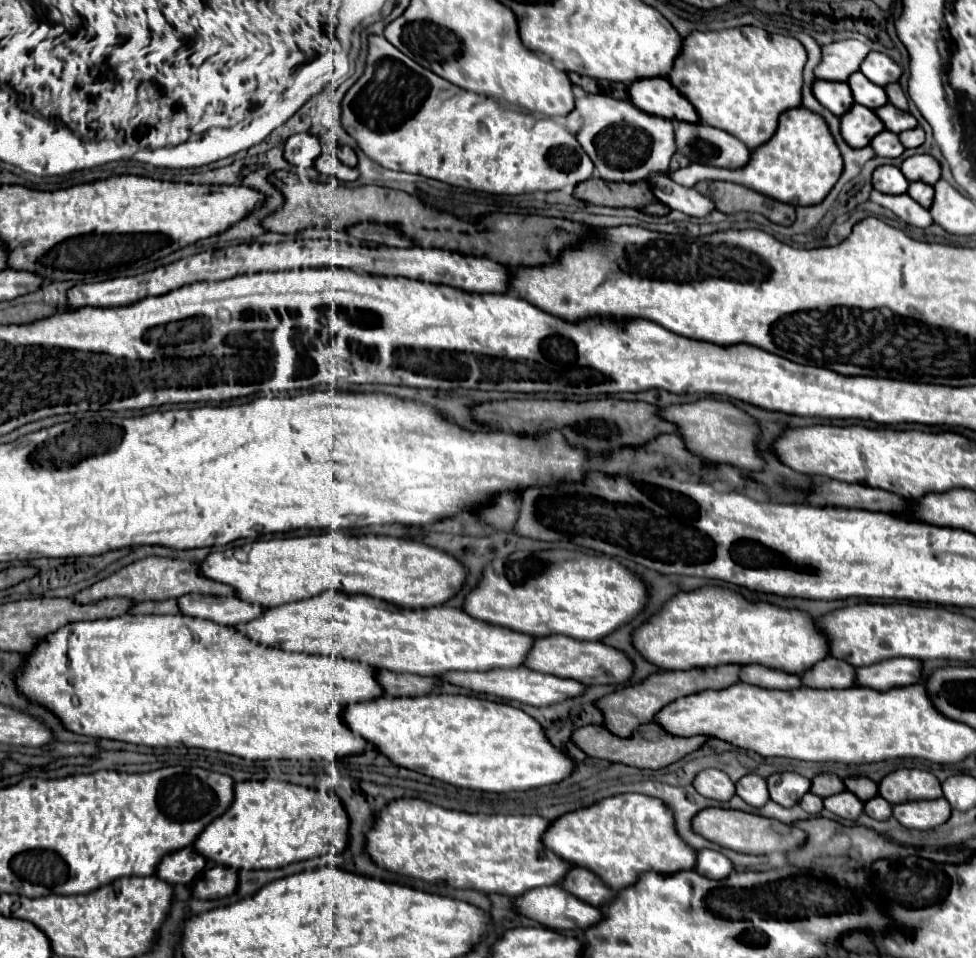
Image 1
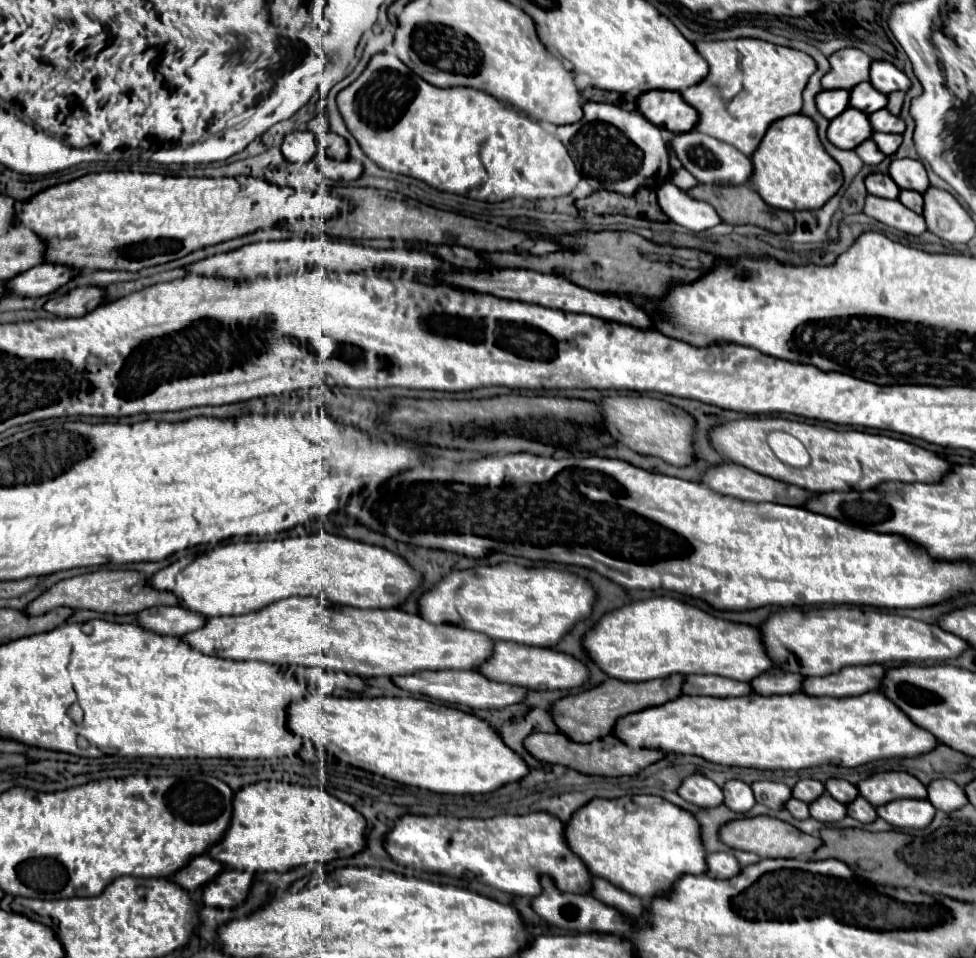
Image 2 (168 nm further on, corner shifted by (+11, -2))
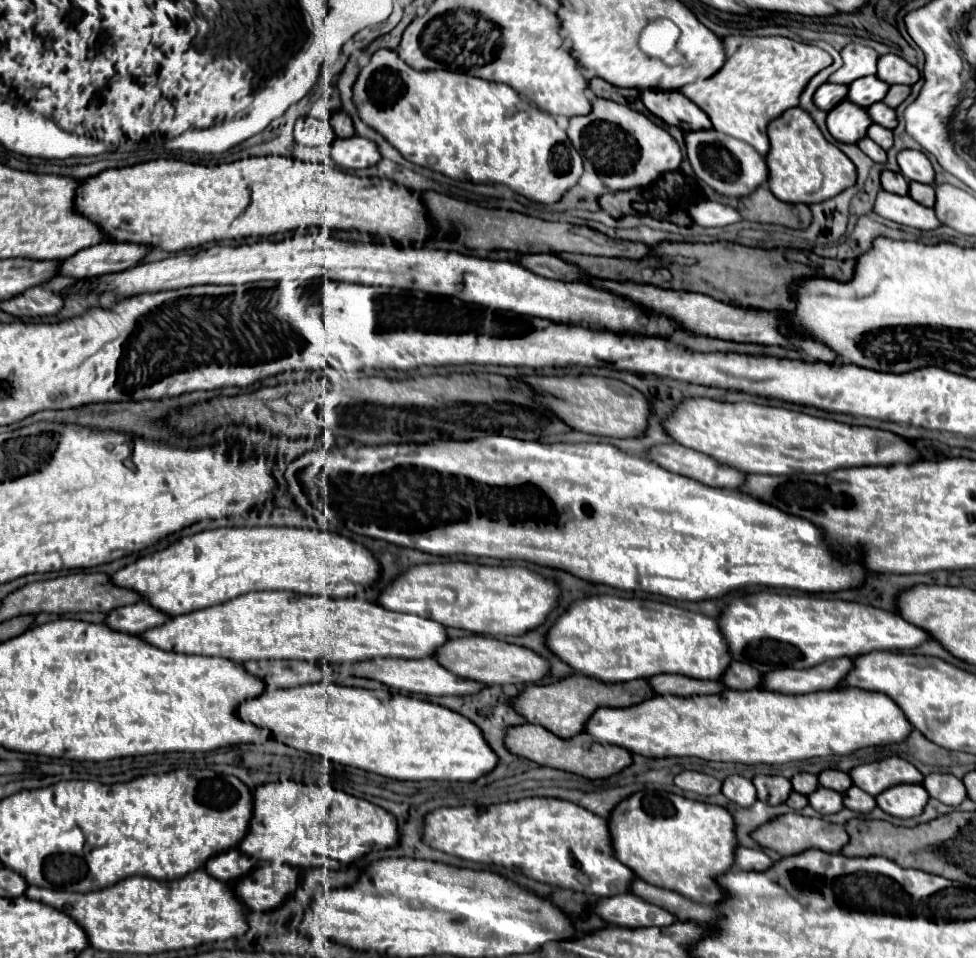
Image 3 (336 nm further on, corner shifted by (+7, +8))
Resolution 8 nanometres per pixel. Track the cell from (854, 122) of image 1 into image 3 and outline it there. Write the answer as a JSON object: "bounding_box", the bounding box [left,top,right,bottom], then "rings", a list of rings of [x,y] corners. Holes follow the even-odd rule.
{"bounding_box":[826,100,872,144],"rings":[[[848,100],[840,102],[840,106],[828,112],[826,118],[828,132],[838,142],[846,142],[846,144],[856,144],[860,138],[864,138],[870,124],[872,120],[868,118],[868,112]]]}

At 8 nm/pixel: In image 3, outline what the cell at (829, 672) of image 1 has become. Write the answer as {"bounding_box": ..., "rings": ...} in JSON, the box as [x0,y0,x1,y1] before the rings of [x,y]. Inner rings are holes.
{"bounding_box":[720,662,760,690],"rings":[[[732,662],[724,676],[720,678],[720,682],[724,684],[724,688],[728,690],[752,690],[758,688],[760,684],[760,674],[756,674],[752,670],[752,666],[748,664],[740,664],[740,662]]]}

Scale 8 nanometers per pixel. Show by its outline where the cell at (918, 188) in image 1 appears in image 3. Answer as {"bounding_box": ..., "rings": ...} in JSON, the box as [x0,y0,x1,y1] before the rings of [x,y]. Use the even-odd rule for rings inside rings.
{"bounding_box":[910,182,936,208],"rings":[[[910,182],[910,198],[920,202],[922,206],[932,208],[936,198],[934,198],[934,186],[930,184],[920,184],[920,182]]]}

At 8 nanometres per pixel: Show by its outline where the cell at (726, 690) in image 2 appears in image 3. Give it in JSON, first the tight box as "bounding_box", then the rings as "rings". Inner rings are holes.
{"bounding_box":[648,674,724,696],"rings":[[[662,674],[648,678],[648,684],[652,686],[656,696],[700,696],[700,694],[718,694],[724,690],[724,686],[718,680],[712,682],[696,682],[694,678],[684,678],[680,674]]]}

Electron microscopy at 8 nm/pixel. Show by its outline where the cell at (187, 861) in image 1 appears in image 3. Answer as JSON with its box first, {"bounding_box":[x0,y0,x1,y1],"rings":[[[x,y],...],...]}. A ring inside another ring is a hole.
{"bounding_box":[204,848,256,882],"rings":[[[232,848],[224,854],[218,854],[218,856],[210,858],[204,868],[216,880],[234,882],[236,878],[242,878],[242,876],[250,874],[256,868],[256,860],[242,854],[238,848]]]}

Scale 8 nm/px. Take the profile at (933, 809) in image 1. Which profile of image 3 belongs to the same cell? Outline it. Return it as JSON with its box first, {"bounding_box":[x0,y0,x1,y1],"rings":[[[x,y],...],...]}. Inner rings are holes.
{"bounding_box":[876,784,930,818],"rings":[[[898,784],[880,792],[876,796],[876,802],[884,812],[892,816],[912,818],[924,810],[928,798],[930,796],[922,784]]]}

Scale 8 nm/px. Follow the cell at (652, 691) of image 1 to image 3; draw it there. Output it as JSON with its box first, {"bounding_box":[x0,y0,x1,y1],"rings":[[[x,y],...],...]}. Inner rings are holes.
{"bounding_box":[510,674,654,740],"rings":[[[570,674],[558,682],[552,682],[552,684],[526,686],[520,692],[520,696],[510,700],[510,706],[516,710],[516,714],[526,718],[526,722],[544,726],[554,736],[568,740],[574,734],[580,734],[584,730],[584,722],[588,722],[588,718],[594,714],[596,708],[600,708],[600,706],[626,708],[626,706],[634,706],[638,702],[644,702],[652,696],[654,696],[652,688],[648,686],[646,680],[604,684],[604,682],[592,680],[592,678],[582,676],[582,674]]]}

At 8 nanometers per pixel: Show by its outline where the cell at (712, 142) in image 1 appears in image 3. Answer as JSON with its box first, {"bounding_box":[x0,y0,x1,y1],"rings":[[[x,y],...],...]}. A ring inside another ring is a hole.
{"bounding_box":[686,130,768,198],"rings":[[[696,130],[686,134],[686,154],[700,182],[726,198],[750,196],[758,186],[768,182],[768,166],[764,158],[746,142],[736,140],[718,130]]]}

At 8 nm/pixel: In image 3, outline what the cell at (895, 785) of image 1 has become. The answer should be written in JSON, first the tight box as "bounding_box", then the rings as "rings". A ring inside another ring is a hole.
{"bounding_box":[850,756,924,796],"rings":[[[898,756],[856,766],[850,770],[850,778],[858,788],[868,786],[868,794],[872,796],[878,796],[896,784],[920,784],[924,780],[924,776],[908,760]]]}

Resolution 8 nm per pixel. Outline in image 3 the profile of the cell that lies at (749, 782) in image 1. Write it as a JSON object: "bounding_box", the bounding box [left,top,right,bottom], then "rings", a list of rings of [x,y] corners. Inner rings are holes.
{"bounding_box":[722,774,756,808],"rings":[[[734,774],[734,776],[728,776],[722,784],[722,794],[732,800],[734,804],[742,806],[742,808],[748,808],[756,802],[756,788],[750,780]]]}

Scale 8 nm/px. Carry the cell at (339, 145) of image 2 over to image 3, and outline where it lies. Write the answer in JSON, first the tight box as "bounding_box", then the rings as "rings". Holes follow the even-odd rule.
{"bounding_box":[330,110,354,138],"rings":[[[336,110],[336,112],[332,112],[330,126],[334,128],[336,136],[340,136],[340,138],[348,138],[348,136],[354,134],[354,124],[352,124],[350,116],[348,116],[344,110]]]}

